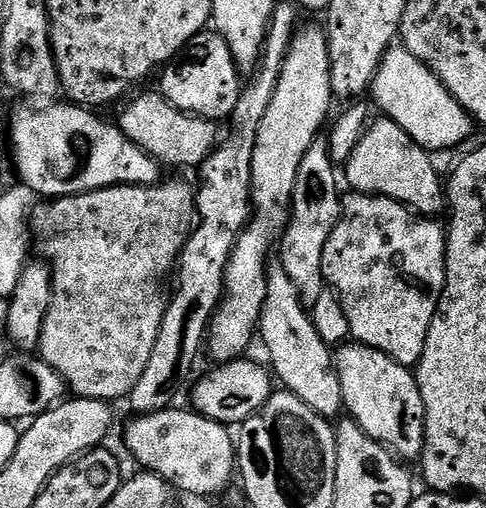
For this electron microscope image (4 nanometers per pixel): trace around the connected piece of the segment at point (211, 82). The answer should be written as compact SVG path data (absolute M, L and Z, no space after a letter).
M204 32L193 36L193 40L187 42L185 49L179 51L177 57L162 67L162 74L163 79L157 86L158 93L178 110L195 114L198 118L230 119L239 99L241 75L235 66L233 54L229 52L229 44L225 44L220 34Z

